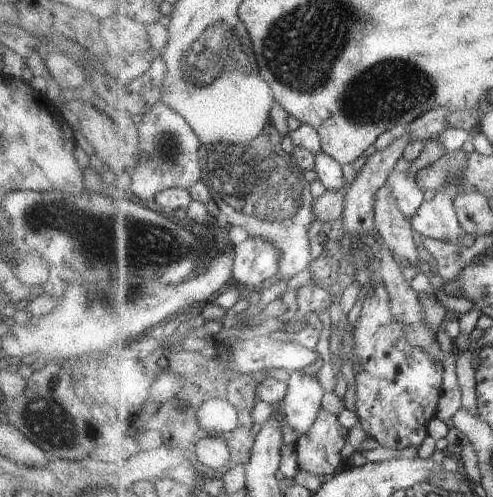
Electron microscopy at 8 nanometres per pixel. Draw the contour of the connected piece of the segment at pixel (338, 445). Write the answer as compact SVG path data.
M321 409L311 430L301 436L297 443L299 468L326 480L345 467L341 450L347 444L347 433L343 434L338 414Z

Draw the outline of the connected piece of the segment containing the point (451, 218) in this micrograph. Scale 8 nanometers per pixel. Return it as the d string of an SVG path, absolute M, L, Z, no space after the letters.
M458 184L450 185L439 192L433 192L433 198L419 208L415 220L411 220L418 237L428 237L440 242L458 244L459 238L467 235L461 226L454 208L454 199Z

